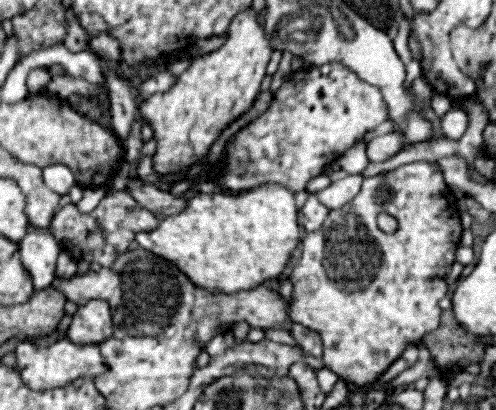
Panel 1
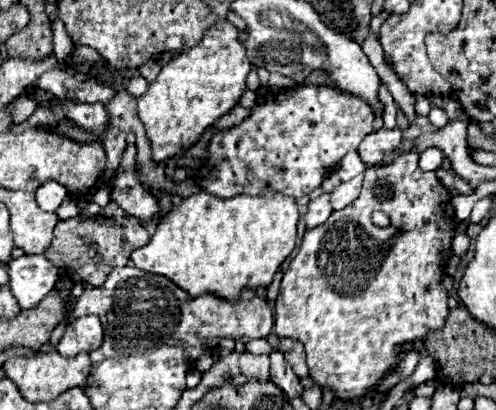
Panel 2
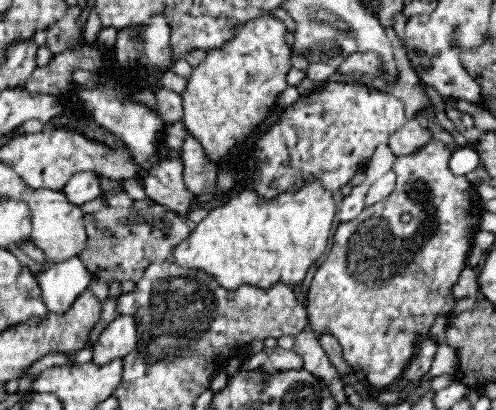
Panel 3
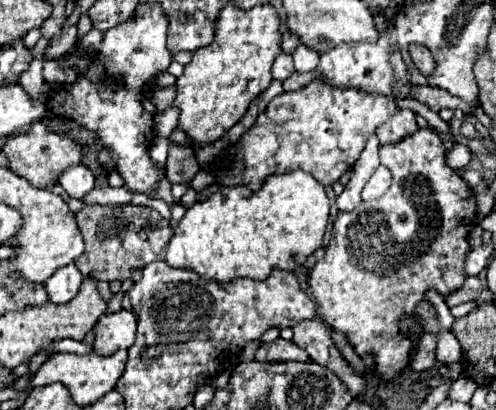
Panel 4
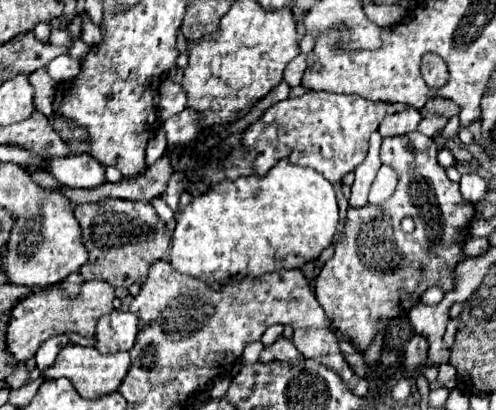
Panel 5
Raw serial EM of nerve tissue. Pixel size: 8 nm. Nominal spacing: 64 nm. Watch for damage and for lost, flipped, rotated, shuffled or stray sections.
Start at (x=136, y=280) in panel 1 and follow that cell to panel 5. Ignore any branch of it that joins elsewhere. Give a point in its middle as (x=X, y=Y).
(x=189, y=333)

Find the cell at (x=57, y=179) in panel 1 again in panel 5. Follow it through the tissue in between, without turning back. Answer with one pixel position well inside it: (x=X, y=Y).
(x=73, y=171)

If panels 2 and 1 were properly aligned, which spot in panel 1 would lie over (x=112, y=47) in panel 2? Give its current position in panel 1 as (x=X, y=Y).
(x=130, y=31)

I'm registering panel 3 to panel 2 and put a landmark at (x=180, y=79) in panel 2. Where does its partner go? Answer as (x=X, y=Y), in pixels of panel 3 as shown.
(x=220, y=82)

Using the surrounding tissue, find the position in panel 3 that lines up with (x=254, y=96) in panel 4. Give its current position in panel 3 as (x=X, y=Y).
(x=269, y=99)

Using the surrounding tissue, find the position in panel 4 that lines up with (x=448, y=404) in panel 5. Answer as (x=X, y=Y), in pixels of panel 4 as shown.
(x=456, y=394)

